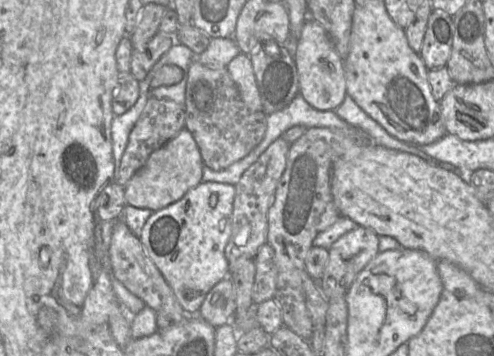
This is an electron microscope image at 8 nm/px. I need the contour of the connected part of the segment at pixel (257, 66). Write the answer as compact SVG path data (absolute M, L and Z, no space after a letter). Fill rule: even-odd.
M269 41L257 47L249 57L265 114L286 107L299 93L297 68L289 50Z

